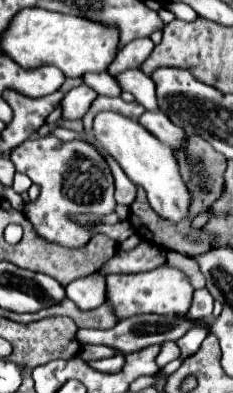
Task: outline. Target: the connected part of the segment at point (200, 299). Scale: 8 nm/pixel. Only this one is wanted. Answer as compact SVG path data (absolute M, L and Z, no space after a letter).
M203 288L203 290L195 290L189 310L185 314L177 314L177 316L185 318L185 320L203 320L203 318L209 318L211 312L213 312L213 296Z

